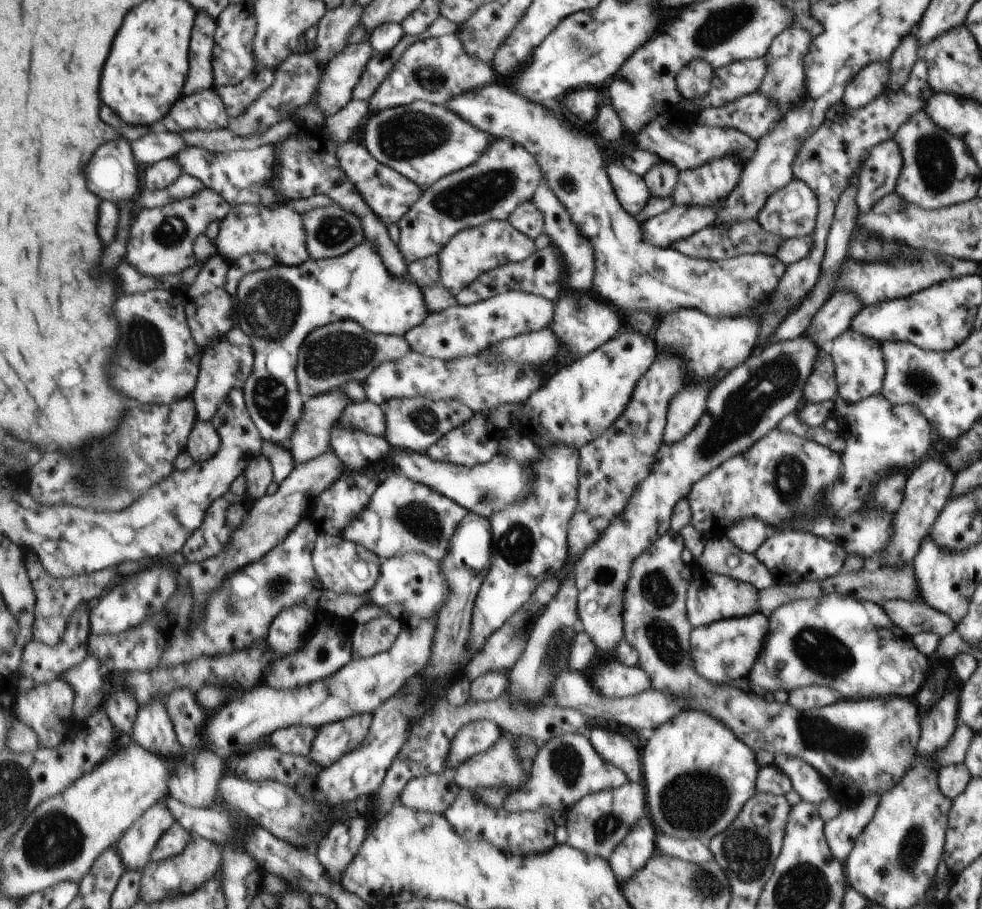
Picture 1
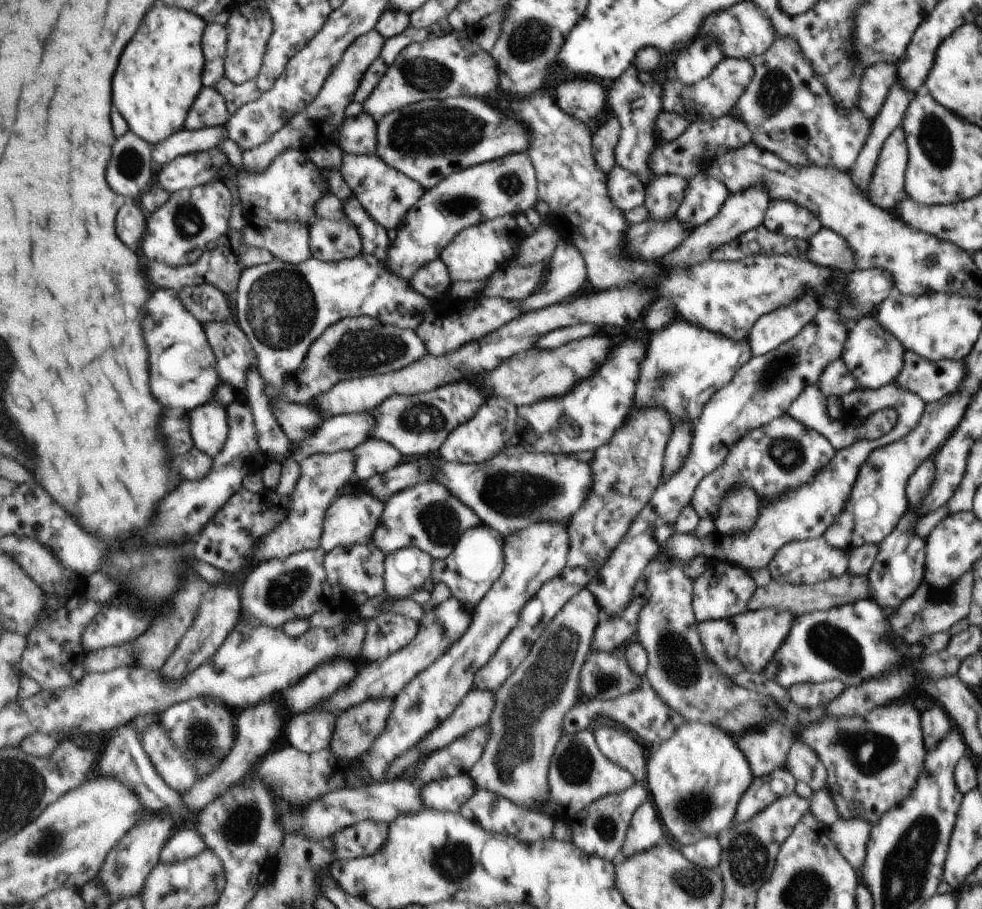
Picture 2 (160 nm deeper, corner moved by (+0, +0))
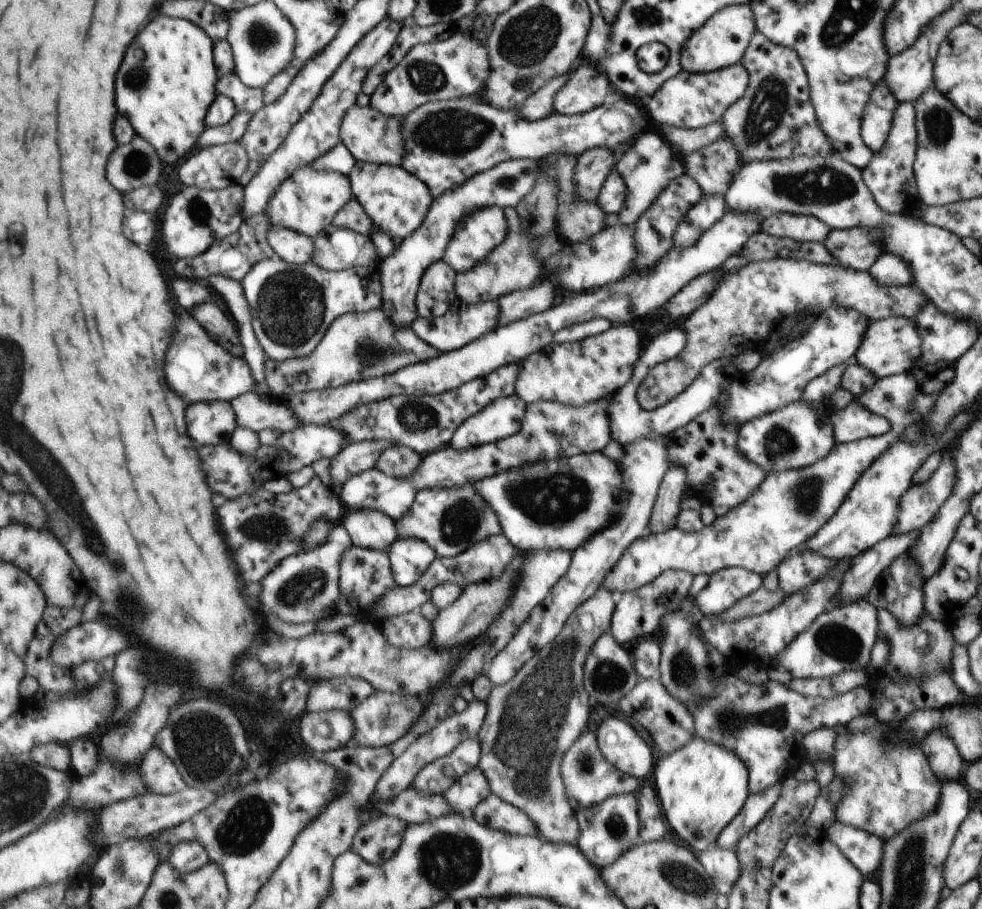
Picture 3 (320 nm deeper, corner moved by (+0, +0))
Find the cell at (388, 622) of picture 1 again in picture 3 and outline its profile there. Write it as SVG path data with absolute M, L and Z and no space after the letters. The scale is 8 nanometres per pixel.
M421 609L392 616L383 621L380 629L397 648L420 649L434 640L434 624Z

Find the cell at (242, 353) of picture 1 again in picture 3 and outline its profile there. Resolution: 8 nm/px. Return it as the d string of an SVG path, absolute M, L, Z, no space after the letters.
M214 301L193 307L193 316L209 330L211 336L218 338L217 342L223 345L229 354L238 357L244 356L244 346L240 334L227 320L227 314Z

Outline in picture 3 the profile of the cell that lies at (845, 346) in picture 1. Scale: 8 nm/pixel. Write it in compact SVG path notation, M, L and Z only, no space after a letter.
M887 317L871 320L857 350L856 363L869 369L876 378L896 375L910 370L921 352L922 340L912 317Z

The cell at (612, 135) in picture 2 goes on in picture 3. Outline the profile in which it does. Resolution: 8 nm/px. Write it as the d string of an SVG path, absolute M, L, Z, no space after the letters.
M605 147L584 152L578 158L575 179L576 193L584 201L596 201L608 176L616 169L619 157Z

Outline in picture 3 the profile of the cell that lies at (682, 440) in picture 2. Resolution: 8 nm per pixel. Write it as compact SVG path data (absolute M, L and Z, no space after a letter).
M669 464L665 471L663 482L660 484L659 494L656 496L657 506L653 508L653 514L649 520L646 532L662 533L675 528L676 516L679 509L679 496L685 490L684 470L678 465Z

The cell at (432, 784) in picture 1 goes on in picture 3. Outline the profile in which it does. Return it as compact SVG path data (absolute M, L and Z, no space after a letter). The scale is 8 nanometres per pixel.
M481 767L464 774L451 788L443 793L456 812L471 818L473 810L493 794L490 780Z

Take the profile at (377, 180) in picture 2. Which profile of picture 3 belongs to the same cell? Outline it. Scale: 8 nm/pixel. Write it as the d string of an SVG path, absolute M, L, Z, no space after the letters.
M358 161L348 175L355 198L365 207L377 228L403 241L421 228L432 210L434 196L428 184L403 166Z

